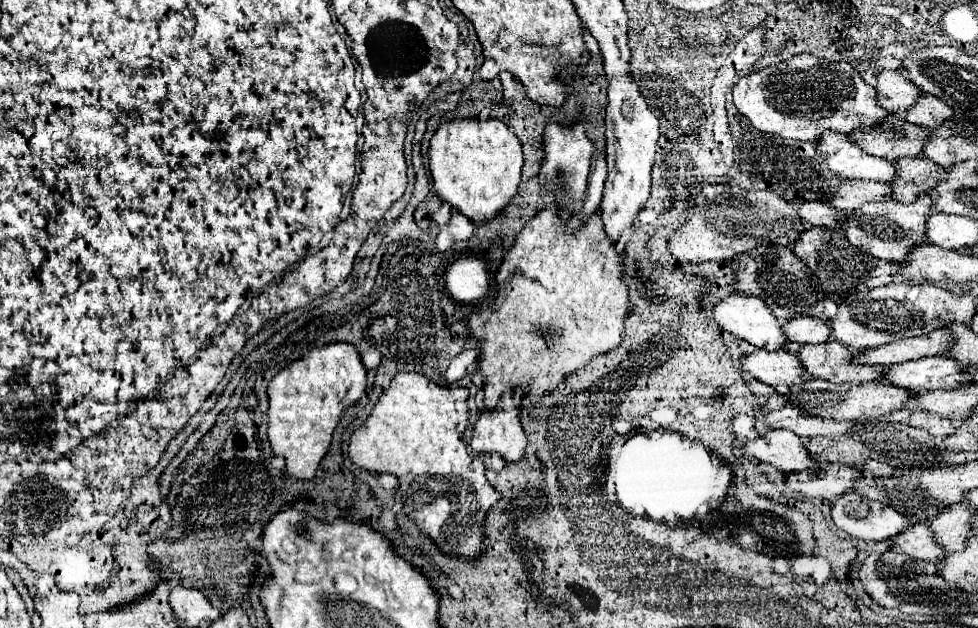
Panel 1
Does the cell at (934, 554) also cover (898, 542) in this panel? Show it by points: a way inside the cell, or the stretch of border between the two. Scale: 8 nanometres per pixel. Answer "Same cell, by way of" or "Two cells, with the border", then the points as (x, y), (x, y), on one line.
Same cell, by way of (916, 551)

